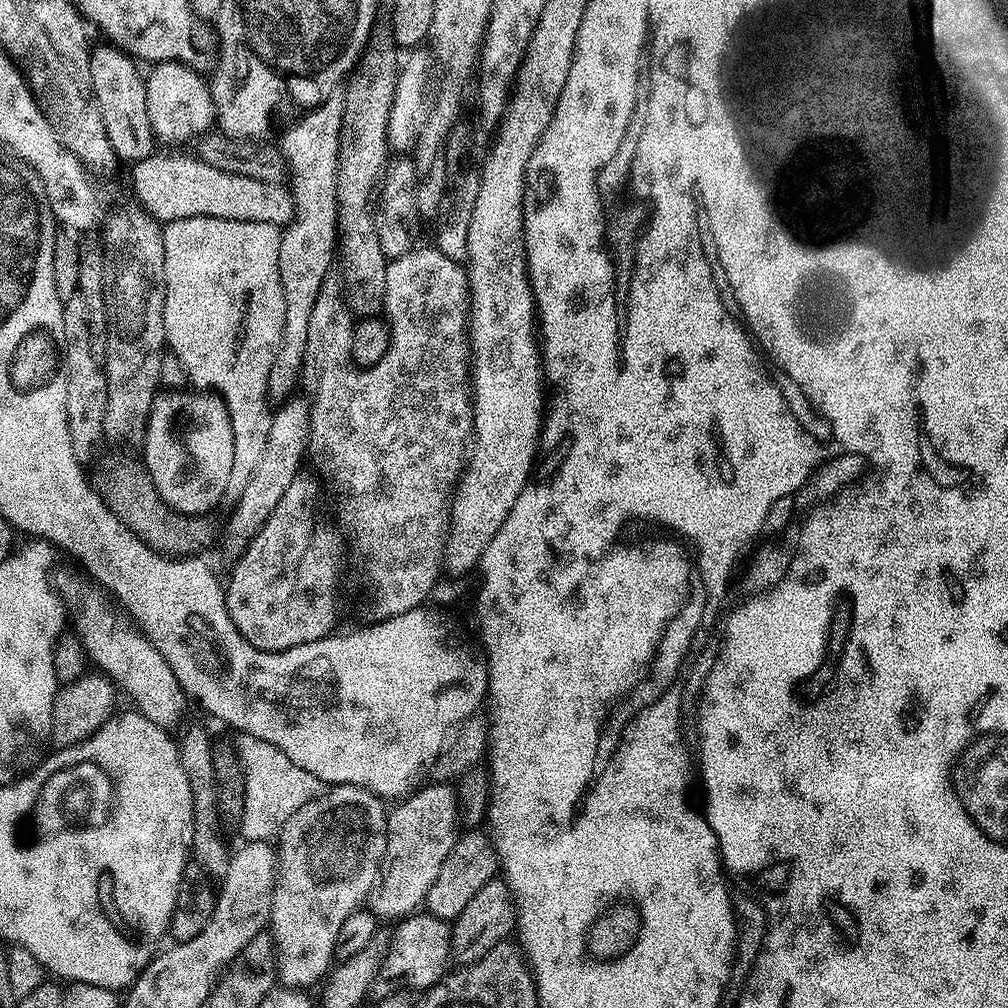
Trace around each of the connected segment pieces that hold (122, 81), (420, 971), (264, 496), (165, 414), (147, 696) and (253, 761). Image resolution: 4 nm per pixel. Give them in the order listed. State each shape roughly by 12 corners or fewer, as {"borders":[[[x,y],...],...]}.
{"borders":[[[108,42],[90,51],[92,95],[117,161],[153,155],[145,77]],[[420,910],[391,929],[373,997],[427,990],[452,955],[449,921]],[[310,403],[272,412],[266,450],[223,525],[239,558],[301,475]],[[211,390],[161,391],[142,459],[175,512],[224,499],[234,430]],[[55,573],[89,661],[173,731],[188,696],[91,579]],[[242,734],[238,832],[273,841],[322,780],[282,750]]]}

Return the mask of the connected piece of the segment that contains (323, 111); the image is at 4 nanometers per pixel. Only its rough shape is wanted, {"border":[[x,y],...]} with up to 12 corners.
{"border":[[343,95],[285,127],[294,214],[268,395],[301,383],[310,310],[338,248]]}

